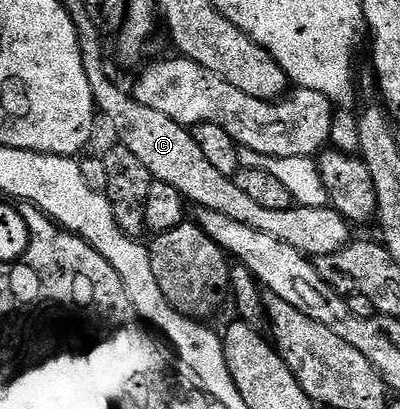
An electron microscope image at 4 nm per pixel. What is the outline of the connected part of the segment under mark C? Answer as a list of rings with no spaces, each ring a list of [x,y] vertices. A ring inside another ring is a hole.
[[[96,48],[90,52],[85,70],[99,115],[103,119],[105,116],[112,123],[112,128],[120,139],[117,141],[130,150],[133,160],[142,162],[144,172],[149,177],[174,186],[174,190],[181,192],[189,205],[226,214],[226,218],[234,218],[234,222],[242,222],[242,226],[250,226],[253,230],[260,230],[262,234],[270,234],[270,238],[278,238],[278,242],[286,246],[294,246],[294,250],[303,252],[309,258],[334,254],[353,239],[353,229],[349,221],[330,206],[293,206],[286,210],[266,210],[266,206],[258,206],[254,198],[248,197],[243,190],[238,190],[233,177],[218,174],[218,170],[214,170],[214,166],[206,162],[206,156],[202,154],[202,150],[198,150],[198,144],[194,142],[191,131],[185,125],[166,118],[166,114],[158,114],[158,110],[150,110],[150,106],[142,106],[142,102],[138,102],[129,93],[127,96],[104,73],[102,49]]]

